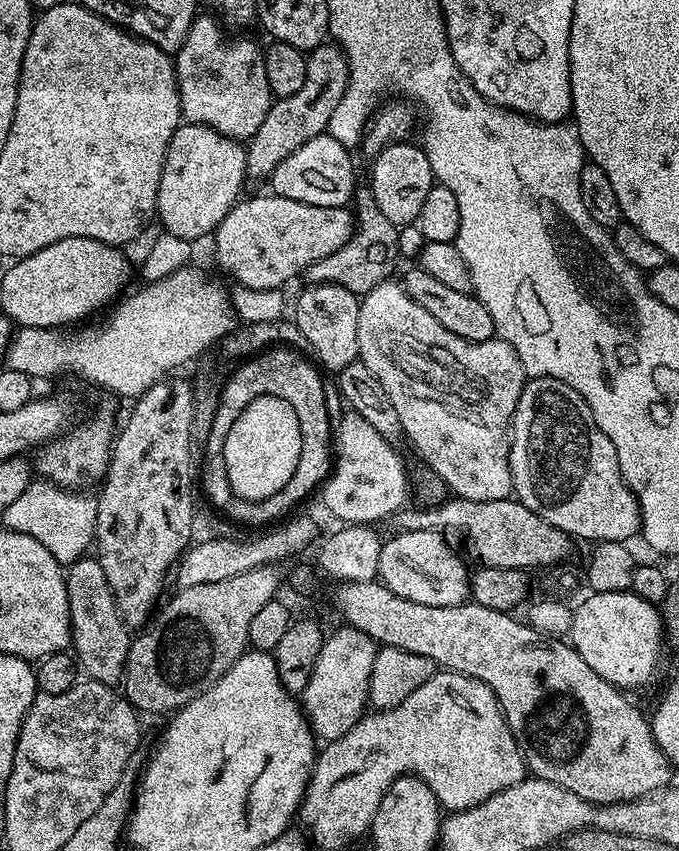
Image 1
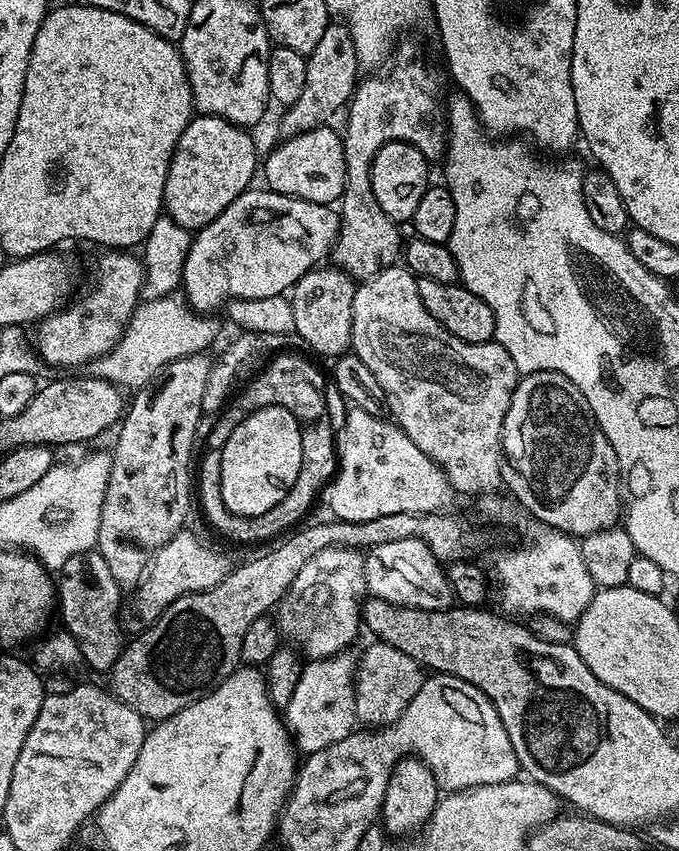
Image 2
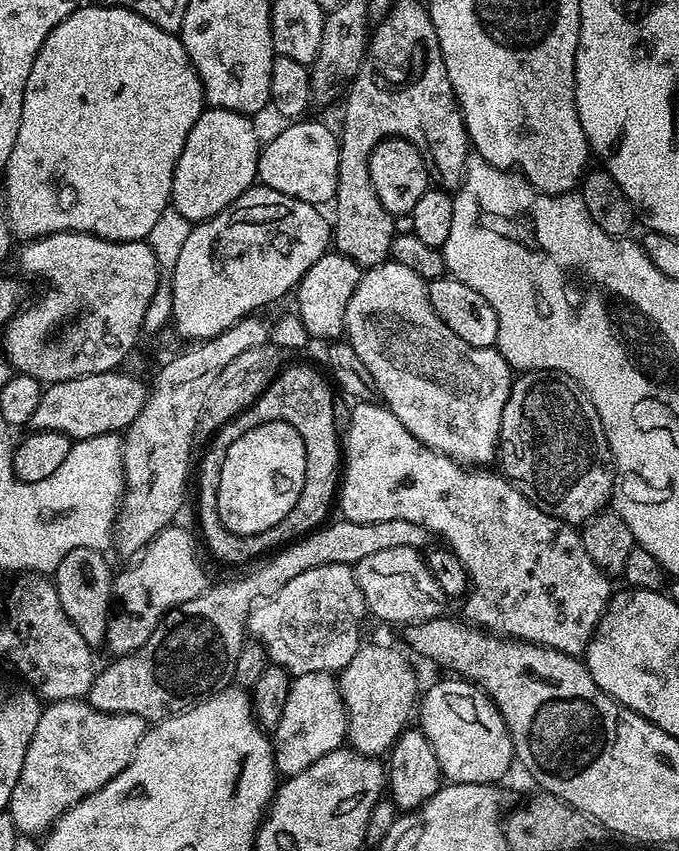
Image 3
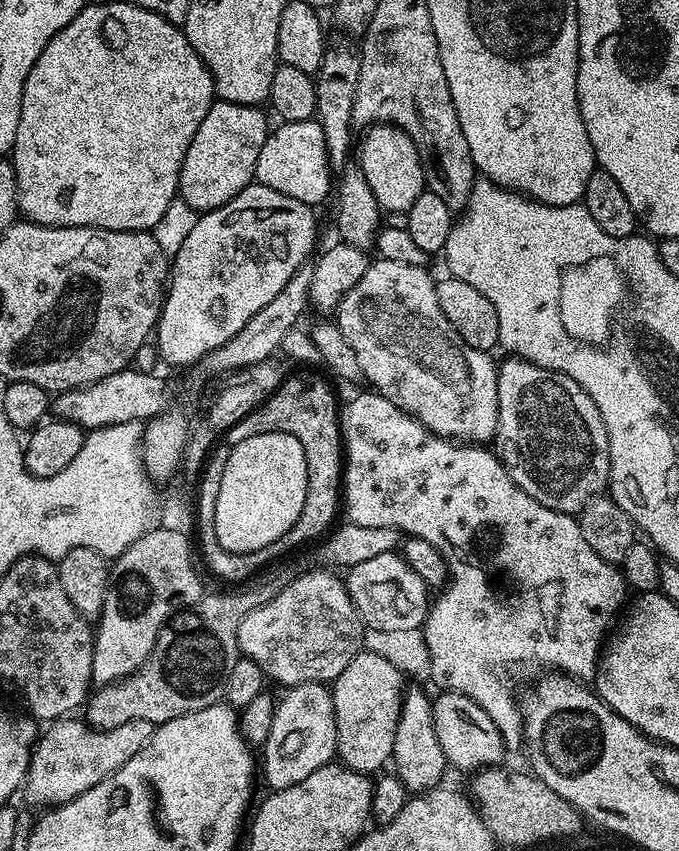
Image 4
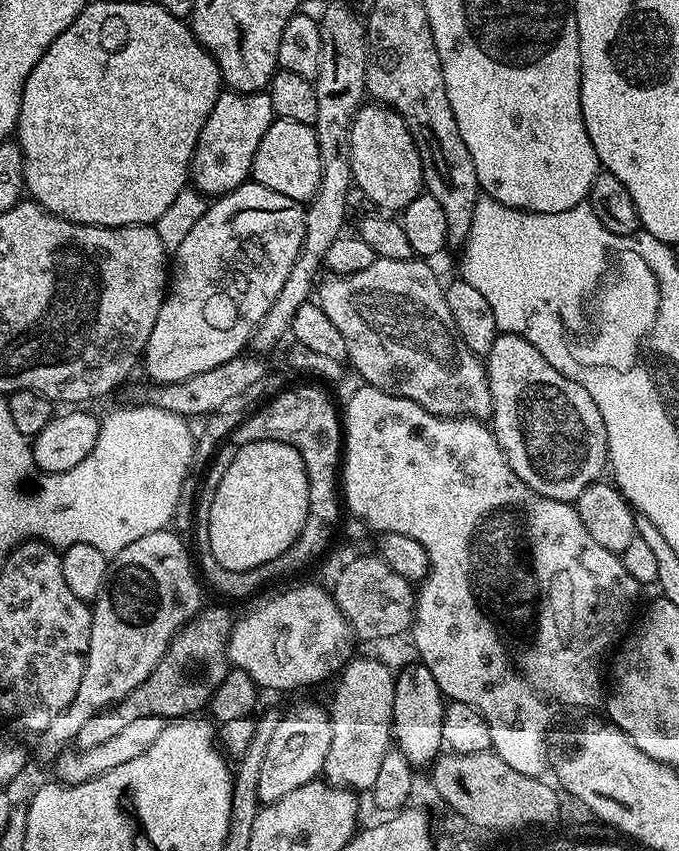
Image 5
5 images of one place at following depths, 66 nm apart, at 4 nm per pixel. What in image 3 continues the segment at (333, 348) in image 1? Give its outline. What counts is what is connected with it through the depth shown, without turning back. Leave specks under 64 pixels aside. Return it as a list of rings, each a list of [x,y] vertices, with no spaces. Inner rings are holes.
[[[335,250],[325,252],[322,258],[318,258],[318,262],[314,262],[314,266],[310,266],[310,270],[306,270],[306,274],[294,289],[294,312],[299,316],[302,326],[306,326],[313,341],[332,342],[339,337],[336,336],[339,332],[341,335],[345,331],[344,311],[350,302],[350,294],[354,294],[354,290],[360,284],[361,275],[362,269],[359,264]]]

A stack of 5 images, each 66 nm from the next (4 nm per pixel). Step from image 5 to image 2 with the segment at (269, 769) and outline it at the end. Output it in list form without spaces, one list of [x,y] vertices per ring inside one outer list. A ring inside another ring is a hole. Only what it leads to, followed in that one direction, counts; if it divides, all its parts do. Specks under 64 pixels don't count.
[[[341,650],[324,660],[308,660],[301,667],[298,687],[290,697],[290,702],[282,709],[282,719],[301,753],[326,750],[326,746],[342,742],[342,738],[346,738],[357,727],[357,661],[353,657],[351,660],[348,655],[347,651]]]

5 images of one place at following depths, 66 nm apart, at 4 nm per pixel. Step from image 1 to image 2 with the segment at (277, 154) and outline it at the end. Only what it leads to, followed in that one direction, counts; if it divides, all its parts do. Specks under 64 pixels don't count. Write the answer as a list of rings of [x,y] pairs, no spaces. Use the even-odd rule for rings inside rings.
[[[342,22],[329,23],[326,34],[322,34],[322,42],[318,42],[318,46],[314,46],[312,52],[306,56],[306,87],[302,90],[302,95],[298,97],[298,102],[287,105],[283,109],[284,117],[280,120],[280,136],[287,138],[297,136],[303,132],[309,132],[315,128],[327,125],[328,120],[336,111],[343,109],[348,101],[352,98],[352,93],[356,91],[358,77],[361,75],[362,66],[356,57],[354,50],[354,42],[350,38],[350,30]]]

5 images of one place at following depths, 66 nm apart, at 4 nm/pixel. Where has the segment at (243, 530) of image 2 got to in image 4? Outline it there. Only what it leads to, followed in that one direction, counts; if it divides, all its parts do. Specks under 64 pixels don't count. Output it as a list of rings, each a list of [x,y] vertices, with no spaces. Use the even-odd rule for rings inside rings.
[[[292,374],[288,376],[286,380],[284,380],[277,389],[265,398],[252,412],[246,414],[242,419],[231,429],[229,429],[230,433],[232,434],[232,440],[238,440],[242,442],[242,438],[250,438],[254,434],[266,434],[267,432],[289,432],[290,434],[294,434],[294,438],[298,438],[302,442],[302,450],[306,454],[306,470],[308,471],[308,485],[306,486],[306,502],[302,506],[302,514],[298,518],[298,522],[294,522],[294,526],[291,530],[288,531],[282,538],[278,538],[273,544],[267,548],[266,551],[263,552],[246,552],[243,554],[237,554],[235,552],[227,552],[224,547],[220,545],[218,542],[218,538],[216,537],[216,531],[214,530],[214,522],[212,519],[214,518],[214,510],[216,509],[216,503],[218,502],[218,486],[220,485],[220,477],[218,475],[217,469],[214,467],[209,468],[205,467],[203,469],[202,475],[199,477],[198,480],[198,487],[200,486],[200,493],[197,494],[196,498],[194,497],[194,517],[195,517],[195,527],[198,529],[198,534],[200,530],[200,544],[204,547],[204,556],[208,559],[208,568],[210,571],[213,572],[214,575],[217,576],[220,580],[244,580],[247,576],[252,576],[256,572],[256,567],[259,564],[264,564],[268,560],[268,555],[272,556],[280,556],[283,552],[288,552],[291,548],[296,548],[299,544],[308,544],[311,540],[319,541],[321,537],[325,535],[333,527],[334,521],[332,519],[336,516],[336,511],[339,513],[342,508],[342,416],[341,413],[338,411],[338,404],[336,408],[336,396],[332,393],[332,388],[330,385],[327,384],[324,380],[315,380],[312,376],[297,376],[297,374]]]

